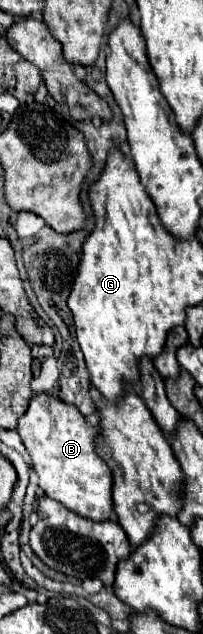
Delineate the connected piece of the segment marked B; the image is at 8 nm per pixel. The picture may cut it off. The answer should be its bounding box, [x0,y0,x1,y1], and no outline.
[17,394,113,522]

